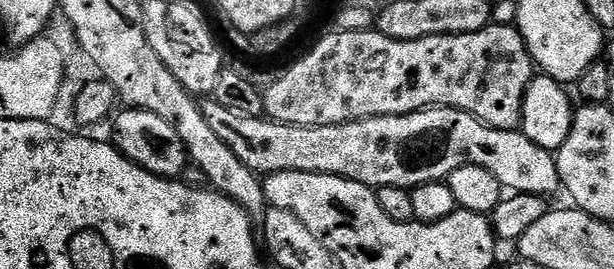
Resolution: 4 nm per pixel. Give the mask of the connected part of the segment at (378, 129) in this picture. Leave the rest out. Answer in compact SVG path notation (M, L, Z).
M215 101L201 104L204 121L252 169L259 177L299 171L300 173L320 173L344 177L348 181L356 181L365 187L404 187L413 189L422 183L436 183L449 180L450 174L456 169L471 163L480 165L480 169L488 169L496 181L507 192L519 195L550 195L559 194L562 182L558 176L558 161L551 152L540 149L536 141L528 141L521 130L505 131L489 127L484 121L472 117L472 113L464 113L455 107L428 107L424 111L407 115L385 115L384 117L368 117L357 119L351 123L340 125L324 125L323 127L297 127L284 125L269 117L258 118L245 115L236 109L225 108Z

